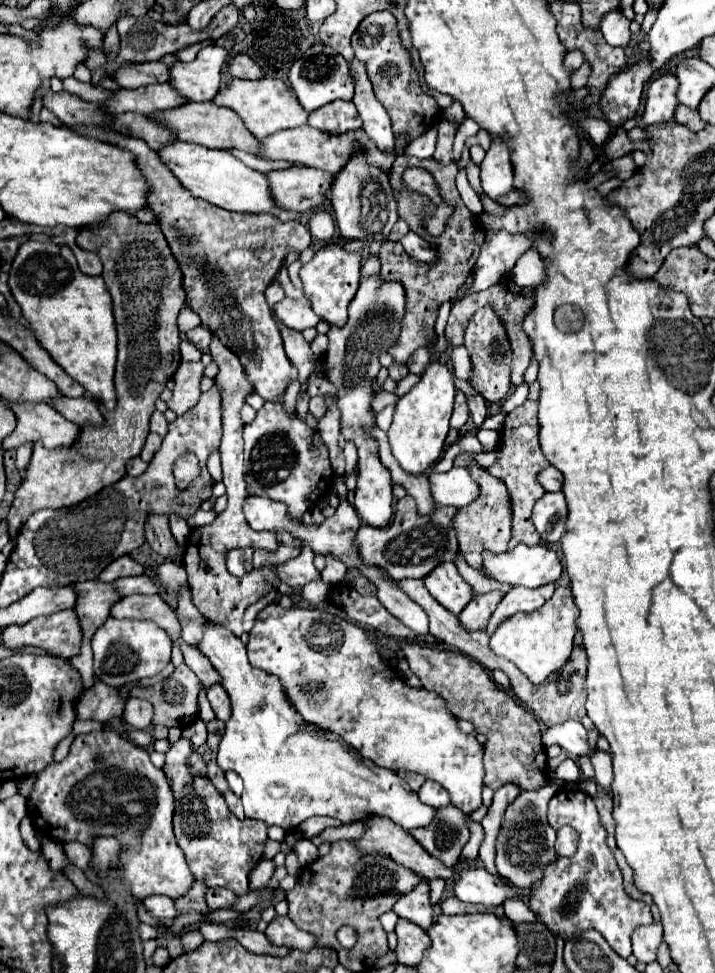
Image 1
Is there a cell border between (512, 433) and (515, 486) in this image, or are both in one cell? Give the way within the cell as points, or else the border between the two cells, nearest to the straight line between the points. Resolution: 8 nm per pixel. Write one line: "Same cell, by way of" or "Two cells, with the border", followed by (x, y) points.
Same cell, by way of (523, 471)

